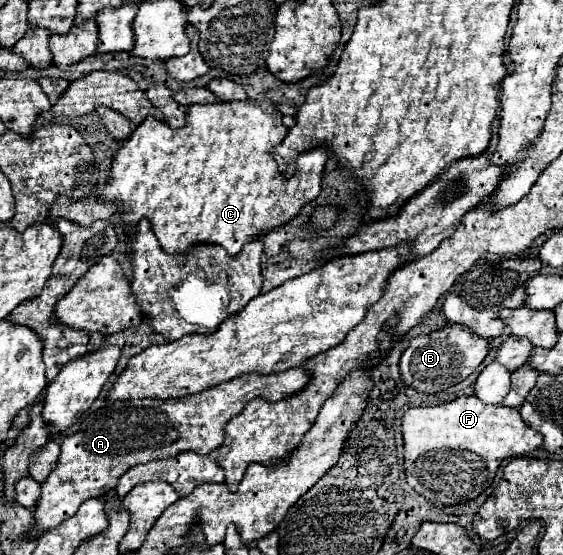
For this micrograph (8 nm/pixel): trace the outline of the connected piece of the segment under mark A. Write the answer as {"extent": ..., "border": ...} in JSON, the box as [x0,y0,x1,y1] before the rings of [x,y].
{"extent":[30,367,308,539],"border":[[[296,367],[284,373],[236,377],[180,401],[116,401],[112,403],[112,407],[104,405],[102,409],[84,415],[80,421],[80,431],[62,441],[60,461],[50,473],[48,481],[42,483],[42,497],[34,511],[36,525],[30,537],[36,539],[46,529],[60,525],[64,519],[72,517],[84,501],[92,497],[104,497],[116,487],[116,481],[134,465],[154,459],[170,459],[184,451],[194,451],[198,455],[212,453],[224,441],[226,423],[236,417],[248,401],[264,397],[266,401],[276,403],[296,395],[296,391],[302,391],[308,381],[308,371],[304,367]]]}

